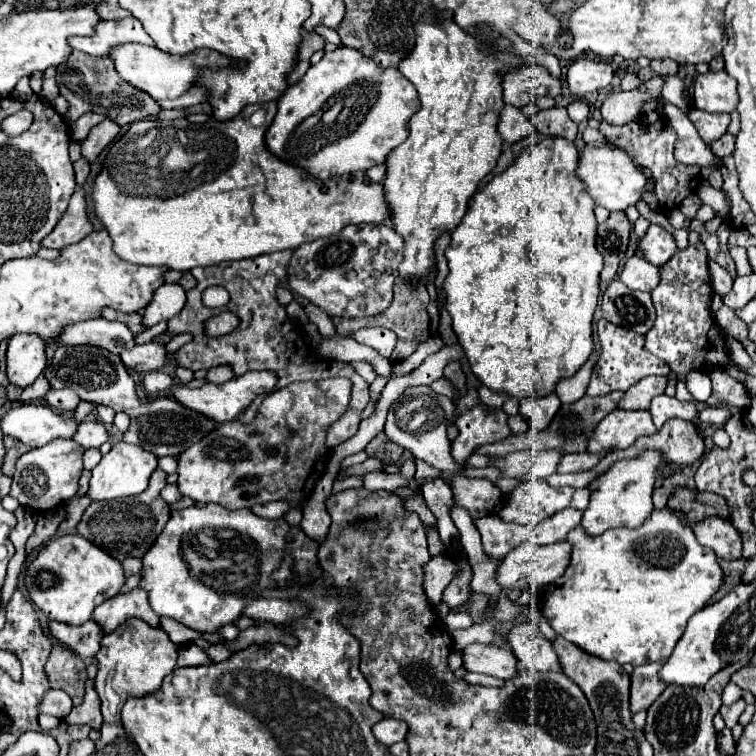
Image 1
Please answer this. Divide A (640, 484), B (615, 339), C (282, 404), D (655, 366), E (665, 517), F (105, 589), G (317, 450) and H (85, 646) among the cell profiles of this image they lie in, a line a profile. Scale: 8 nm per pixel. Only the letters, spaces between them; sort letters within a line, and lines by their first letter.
A
B D
C G
E
F
H

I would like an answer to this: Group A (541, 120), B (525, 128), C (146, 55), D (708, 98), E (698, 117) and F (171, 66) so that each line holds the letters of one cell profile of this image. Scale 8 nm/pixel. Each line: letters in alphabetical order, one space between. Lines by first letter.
A
B
C F
D
E

